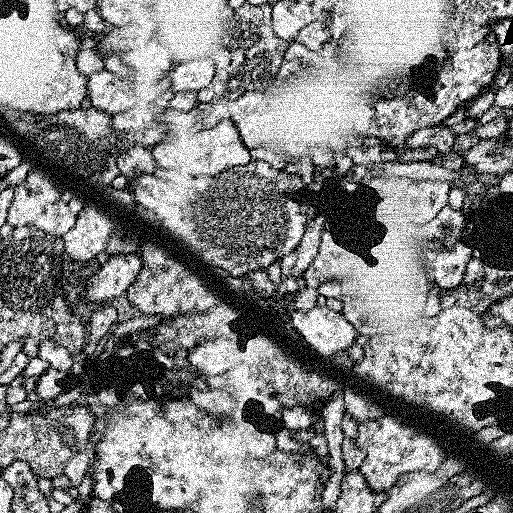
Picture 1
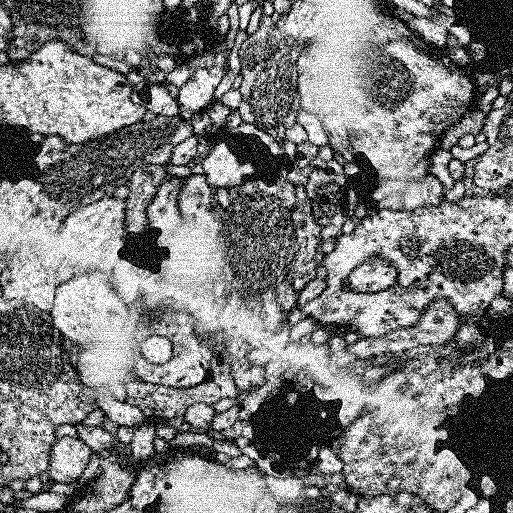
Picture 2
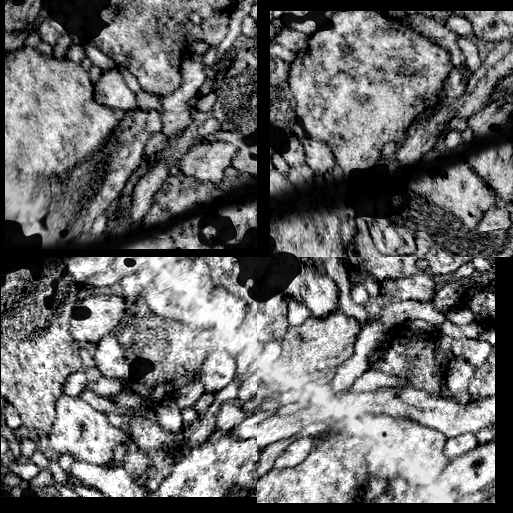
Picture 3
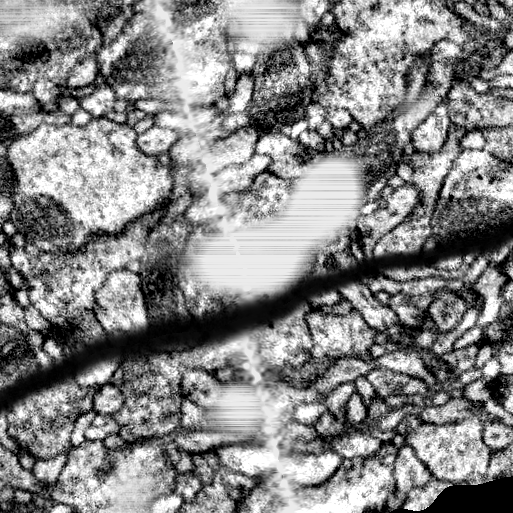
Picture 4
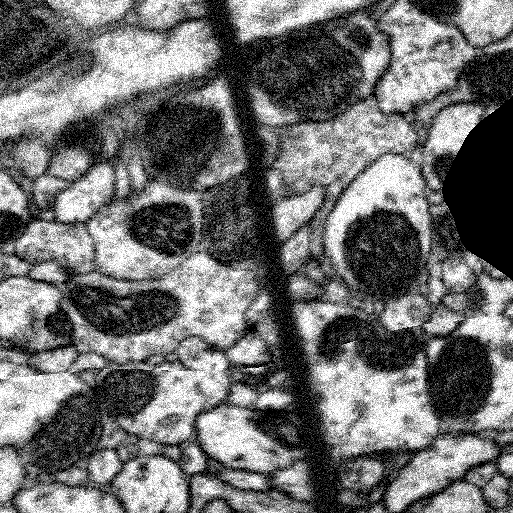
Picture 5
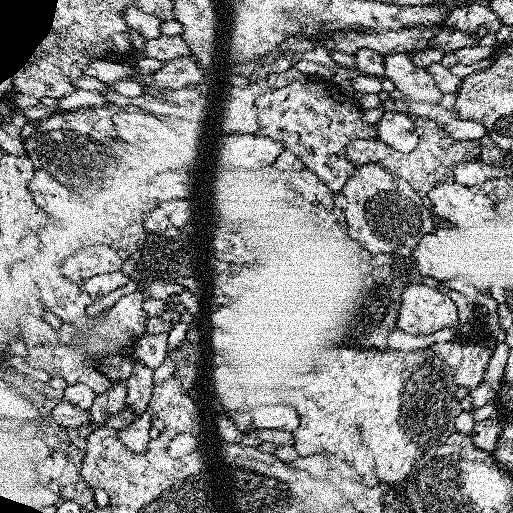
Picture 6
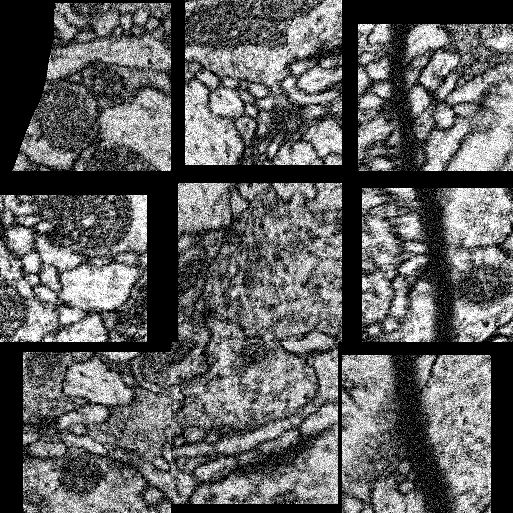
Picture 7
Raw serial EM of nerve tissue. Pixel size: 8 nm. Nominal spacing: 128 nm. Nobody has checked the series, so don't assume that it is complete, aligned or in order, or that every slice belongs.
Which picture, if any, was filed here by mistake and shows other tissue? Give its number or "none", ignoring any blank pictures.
5

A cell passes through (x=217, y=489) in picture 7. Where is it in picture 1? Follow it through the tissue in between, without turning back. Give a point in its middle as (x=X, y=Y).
(x=262, y=441)

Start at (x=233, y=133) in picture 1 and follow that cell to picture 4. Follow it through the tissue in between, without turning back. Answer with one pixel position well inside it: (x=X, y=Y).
(x=237, y=178)

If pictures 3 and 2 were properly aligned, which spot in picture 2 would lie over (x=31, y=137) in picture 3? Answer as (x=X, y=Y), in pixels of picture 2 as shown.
(x=57, y=128)

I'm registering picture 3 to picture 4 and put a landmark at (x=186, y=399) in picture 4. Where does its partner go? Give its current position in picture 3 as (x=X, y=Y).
(x=188, y=384)

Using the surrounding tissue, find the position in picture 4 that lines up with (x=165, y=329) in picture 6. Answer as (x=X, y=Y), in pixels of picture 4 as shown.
(x=319, y=106)

